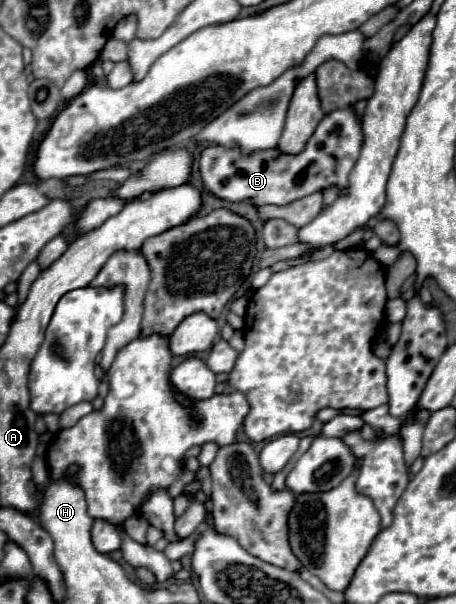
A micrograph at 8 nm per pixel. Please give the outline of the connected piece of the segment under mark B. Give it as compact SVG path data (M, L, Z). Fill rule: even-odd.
M344 107L326 113L304 149L296 155L282 153L278 147L244 155L238 147L210 145L200 151L198 169L204 189L222 201L242 201L254 207L290 205L316 191L326 191L328 187L338 187L340 195L346 195L348 175L358 161L362 145L362 121L358 119L354 107Z

